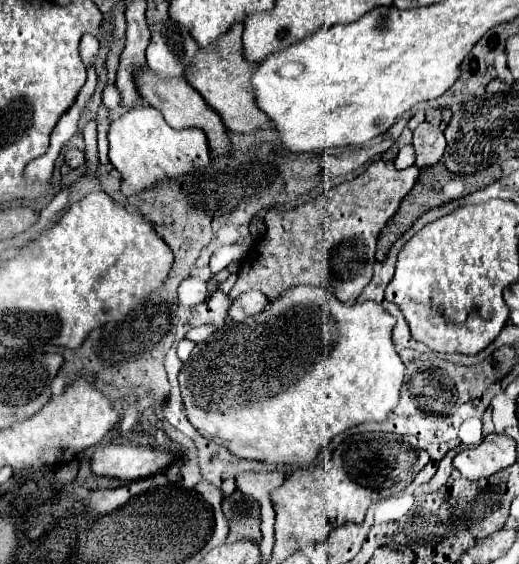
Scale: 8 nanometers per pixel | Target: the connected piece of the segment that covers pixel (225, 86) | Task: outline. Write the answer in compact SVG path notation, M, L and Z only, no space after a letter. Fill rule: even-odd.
M234 23L228 33L224 33L216 45L208 49L200 49L192 61L192 69L186 75L186 81L204 97L204 101L222 117L222 123L228 131L234 133L252 133L260 127L268 127L270 119L256 107L250 75L254 73L256 65L248 63L242 57L242 23ZM238 51L240 51L240 75L238 75Z

